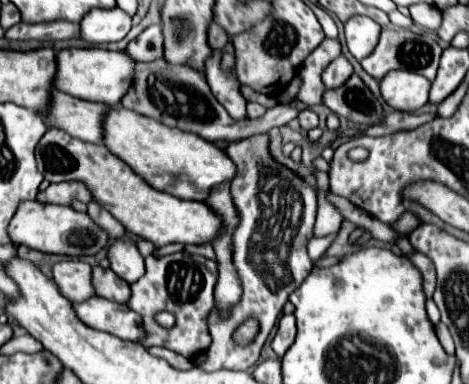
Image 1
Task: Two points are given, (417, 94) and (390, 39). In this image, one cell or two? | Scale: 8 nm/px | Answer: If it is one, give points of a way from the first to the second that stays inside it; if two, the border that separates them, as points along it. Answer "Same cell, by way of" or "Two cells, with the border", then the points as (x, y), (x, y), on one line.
Two cells, with the border (380, 81), (385, 74), (400, 69), (417, 72), (417, 74), (421, 74), (421, 76), (431, 81)

